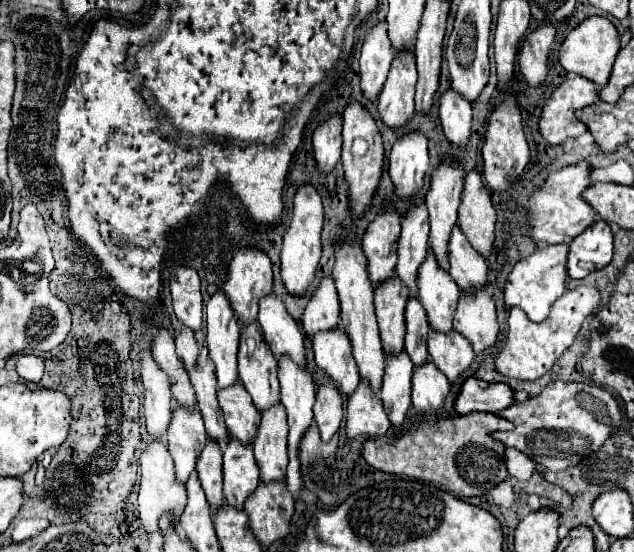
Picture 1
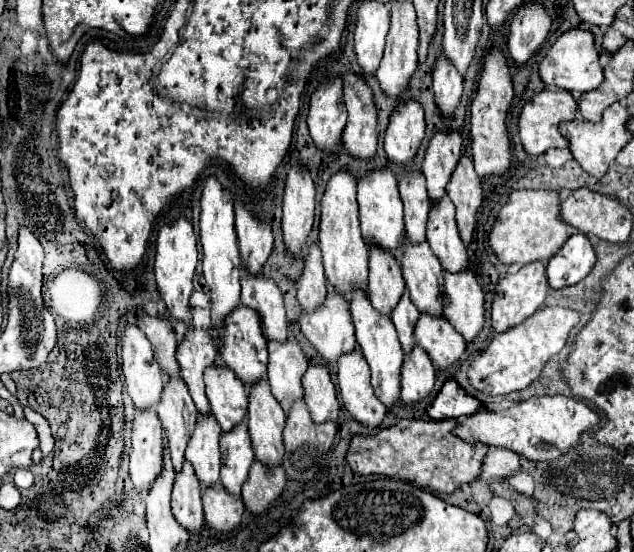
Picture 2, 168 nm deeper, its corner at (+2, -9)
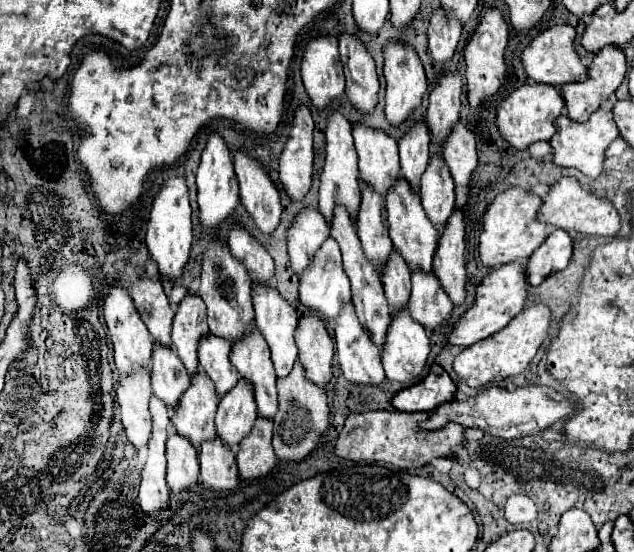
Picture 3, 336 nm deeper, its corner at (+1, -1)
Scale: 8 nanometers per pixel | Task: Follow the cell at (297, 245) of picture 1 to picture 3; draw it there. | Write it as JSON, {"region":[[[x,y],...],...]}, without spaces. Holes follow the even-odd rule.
{"region":[[[300,106],[294,114],[294,126],[280,156],[280,168],[278,168],[280,182],[292,200],[304,198],[312,186],[312,172],[314,172],[312,130],[314,120],[310,110],[306,106]]]}

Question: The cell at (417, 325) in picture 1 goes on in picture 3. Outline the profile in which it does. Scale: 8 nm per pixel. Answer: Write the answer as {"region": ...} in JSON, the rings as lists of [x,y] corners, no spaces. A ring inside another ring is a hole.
{"region":[[[394,252],[386,264],[386,270],[382,272],[382,282],[392,312],[398,314],[406,310],[406,304],[410,300],[410,270],[406,262],[402,262],[402,258],[398,258]]]}

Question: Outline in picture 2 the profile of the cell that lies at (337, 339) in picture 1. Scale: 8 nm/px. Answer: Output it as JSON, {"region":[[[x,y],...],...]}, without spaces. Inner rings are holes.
{"region":[[[329,288],[327,298],[319,308],[315,308],[313,312],[301,314],[299,326],[301,326],[301,332],[305,334],[305,338],[315,346],[317,354],[321,358],[325,358],[329,364],[335,364],[341,354],[351,352],[355,346],[355,326],[351,322],[351,314],[349,314],[349,302],[345,296],[341,296],[341,292],[335,292],[333,288]]]}

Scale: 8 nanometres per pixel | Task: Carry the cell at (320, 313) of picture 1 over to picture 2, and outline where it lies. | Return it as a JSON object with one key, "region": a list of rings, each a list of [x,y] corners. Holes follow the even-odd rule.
{"region":[[[317,244],[309,246],[309,252],[305,256],[305,268],[301,276],[295,280],[295,288],[297,300],[303,310],[315,310],[325,300],[327,280],[323,274],[323,260]]]}

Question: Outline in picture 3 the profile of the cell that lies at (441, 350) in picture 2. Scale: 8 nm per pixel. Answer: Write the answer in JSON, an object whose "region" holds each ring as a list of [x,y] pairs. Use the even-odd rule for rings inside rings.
{"region":[[[412,274],[412,294],[408,302],[408,314],[420,322],[426,330],[434,332],[446,326],[452,316],[454,304],[446,298],[440,282],[432,274]]]}

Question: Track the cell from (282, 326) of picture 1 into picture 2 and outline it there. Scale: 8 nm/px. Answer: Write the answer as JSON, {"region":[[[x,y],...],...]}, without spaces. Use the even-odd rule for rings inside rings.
{"region":[[[241,274],[241,302],[249,308],[259,310],[263,332],[267,338],[273,340],[287,338],[283,294],[271,278],[265,278],[263,274],[257,276]]]}

